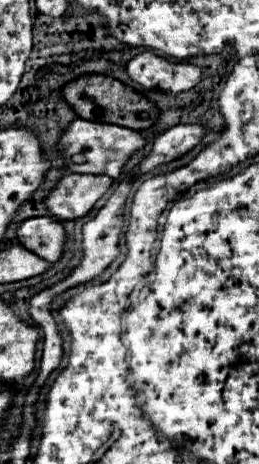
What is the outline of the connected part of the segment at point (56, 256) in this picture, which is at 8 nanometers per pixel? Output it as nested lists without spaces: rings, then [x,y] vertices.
[[[36,217],[28,219],[18,227],[18,239],[20,243],[36,253],[38,257],[46,261],[60,261],[64,243],[66,243],[66,231],[60,221],[54,217]]]

